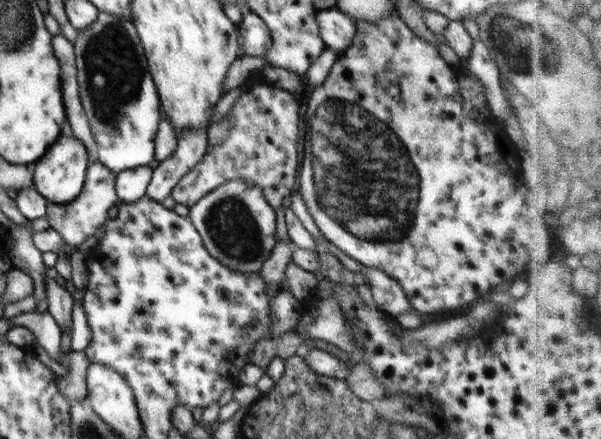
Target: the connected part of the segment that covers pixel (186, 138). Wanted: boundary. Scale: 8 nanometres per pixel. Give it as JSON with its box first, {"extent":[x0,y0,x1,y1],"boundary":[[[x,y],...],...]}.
{"extent":[146,129,207,203],"boundary":[[[207,129],[183,130],[177,136],[177,150],[167,160],[160,162],[152,172],[151,182],[146,190],[146,195],[159,203],[172,195],[179,181],[203,159],[207,152]]]}

